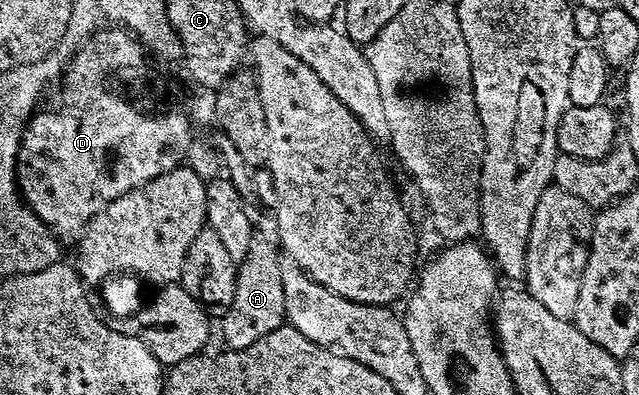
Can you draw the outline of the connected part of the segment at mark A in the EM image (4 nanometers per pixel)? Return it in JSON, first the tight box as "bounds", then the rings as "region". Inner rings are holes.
{"bounds":[221,234,286,349],"region":[[[261,234],[254,235],[247,254],[237,264],[235,298],[231,298],[231,306],[224,309],[222,316],[225,317],[221,320],[221,336],[226,349],[251,346],[251,342],[259,342],[259,338],[286,323],[283,281],[279,279],[279,248],[270,237],[269,240]]]}

